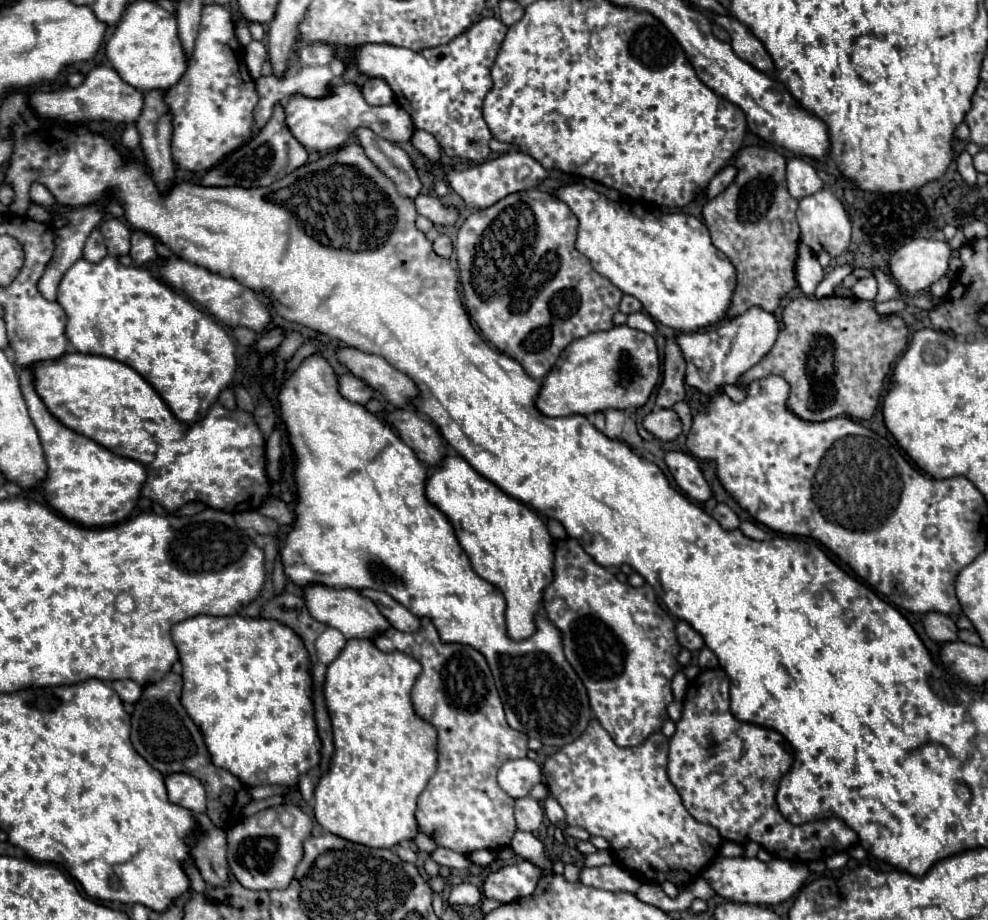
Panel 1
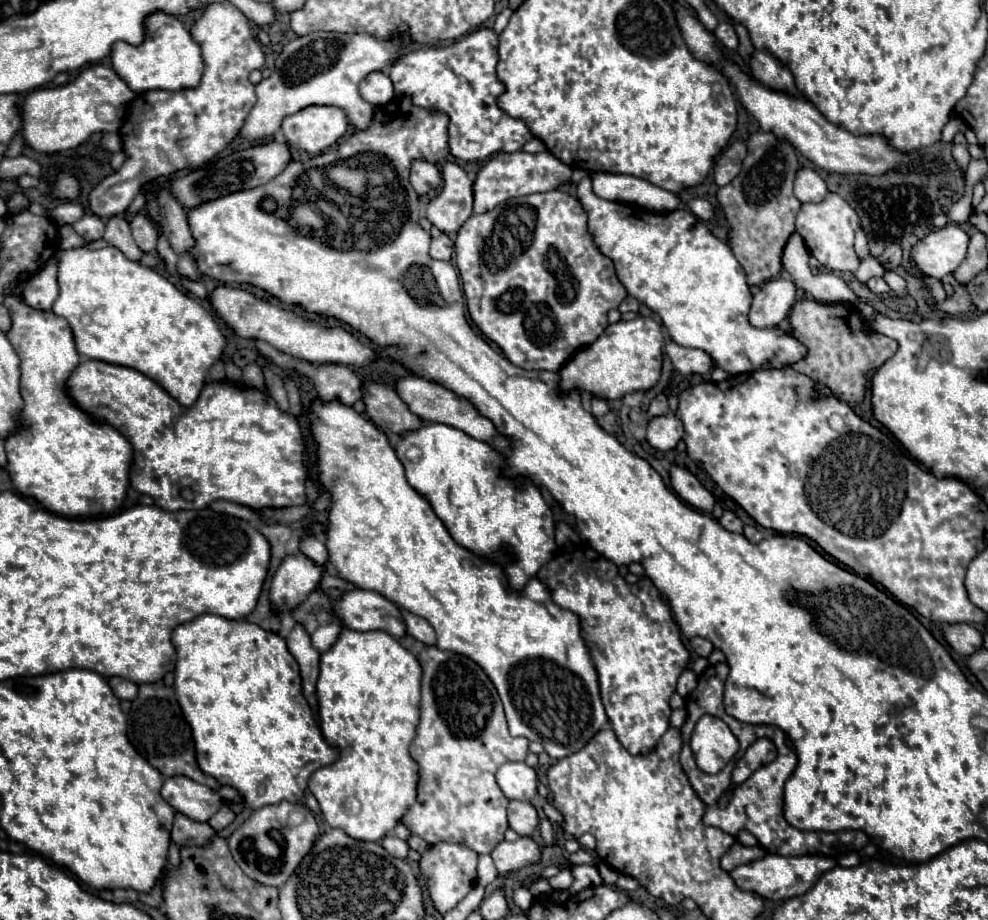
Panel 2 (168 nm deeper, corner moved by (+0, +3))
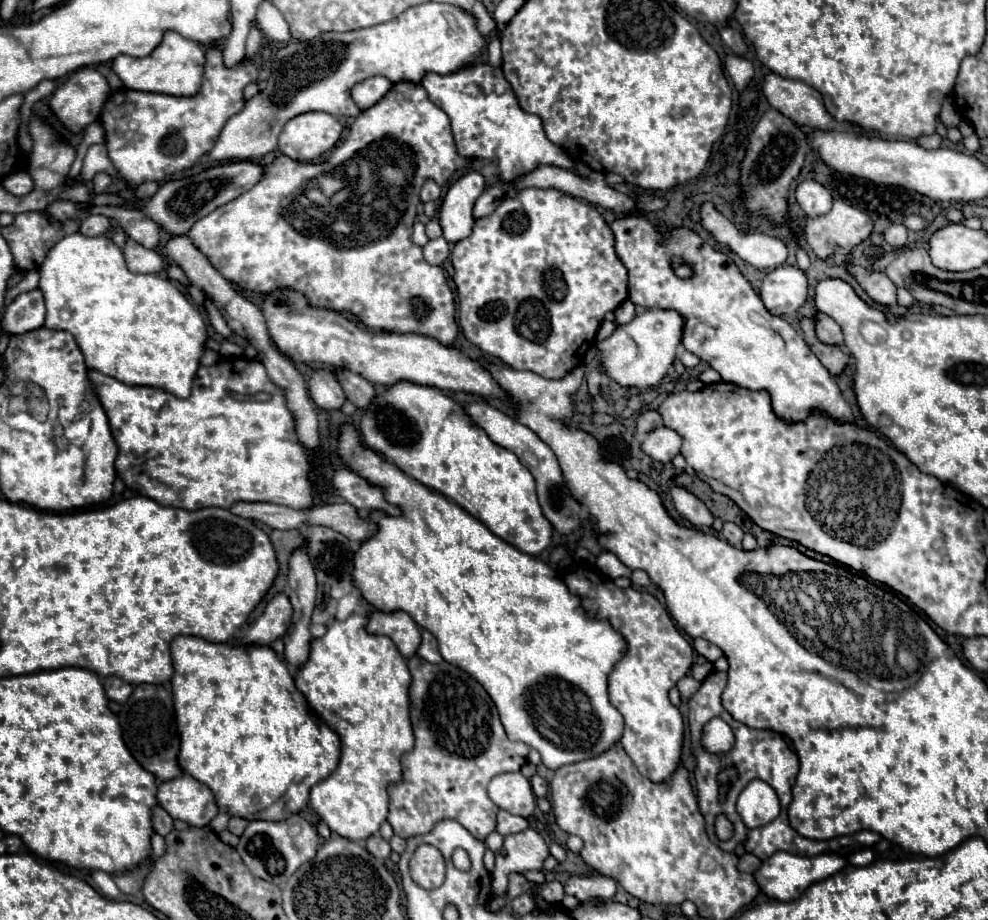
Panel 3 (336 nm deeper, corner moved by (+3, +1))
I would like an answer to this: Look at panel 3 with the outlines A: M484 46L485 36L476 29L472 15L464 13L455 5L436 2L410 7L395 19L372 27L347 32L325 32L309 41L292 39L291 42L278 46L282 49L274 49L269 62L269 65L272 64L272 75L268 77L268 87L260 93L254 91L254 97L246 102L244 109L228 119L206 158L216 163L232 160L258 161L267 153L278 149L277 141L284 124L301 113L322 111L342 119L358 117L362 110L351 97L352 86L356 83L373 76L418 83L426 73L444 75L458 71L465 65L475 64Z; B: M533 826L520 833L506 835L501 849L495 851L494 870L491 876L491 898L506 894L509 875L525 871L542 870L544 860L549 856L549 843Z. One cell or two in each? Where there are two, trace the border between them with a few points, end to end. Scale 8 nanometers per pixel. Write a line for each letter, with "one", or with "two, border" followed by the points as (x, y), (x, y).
A: one
B: one

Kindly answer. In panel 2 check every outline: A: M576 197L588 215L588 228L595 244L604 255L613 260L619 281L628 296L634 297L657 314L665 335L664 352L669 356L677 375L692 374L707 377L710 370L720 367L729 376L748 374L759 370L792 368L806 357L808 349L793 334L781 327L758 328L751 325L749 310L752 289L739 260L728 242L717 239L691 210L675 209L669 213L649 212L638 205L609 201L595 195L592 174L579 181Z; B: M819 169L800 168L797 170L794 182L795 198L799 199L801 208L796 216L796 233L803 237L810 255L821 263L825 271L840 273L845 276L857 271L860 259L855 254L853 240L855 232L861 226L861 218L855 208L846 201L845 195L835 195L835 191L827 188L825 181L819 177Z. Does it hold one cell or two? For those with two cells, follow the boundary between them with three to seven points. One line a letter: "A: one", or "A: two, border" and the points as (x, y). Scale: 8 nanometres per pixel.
A: two, border (667, 337), (679, 345), (701, 349), (714, 365)
B: two, border (831, 191), (821, 201), (803, 202), (801, 204)

